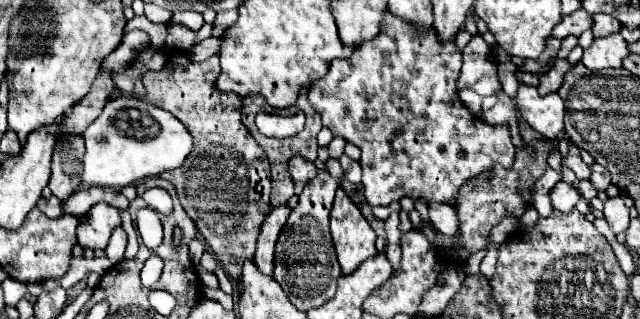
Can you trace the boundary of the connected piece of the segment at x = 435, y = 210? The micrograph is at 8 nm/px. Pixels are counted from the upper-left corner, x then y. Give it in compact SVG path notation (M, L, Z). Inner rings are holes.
M431 201L431 203L429 203L429 219L431 219L431 223L435 223L443 233L447 233L447 235L453 235L453 233L455 233L457 223L455 223L455 211L453 211L451 205Z

